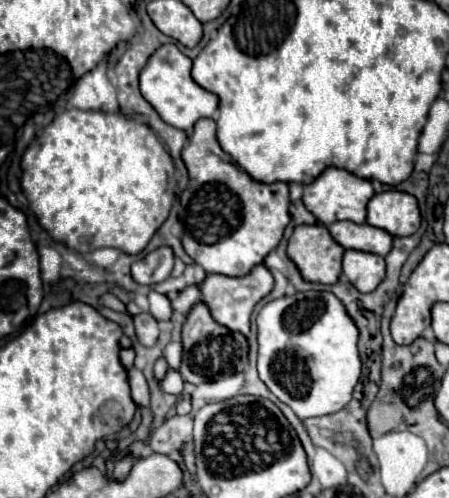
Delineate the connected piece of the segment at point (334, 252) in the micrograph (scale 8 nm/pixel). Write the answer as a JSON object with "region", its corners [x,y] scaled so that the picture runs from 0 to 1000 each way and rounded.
{"region":[[[724,450],[657,454],[639,490],[644,518],[661,530],[675,558],[710,570],[746,570],[759,554],[768,498],[742,482]]]}

